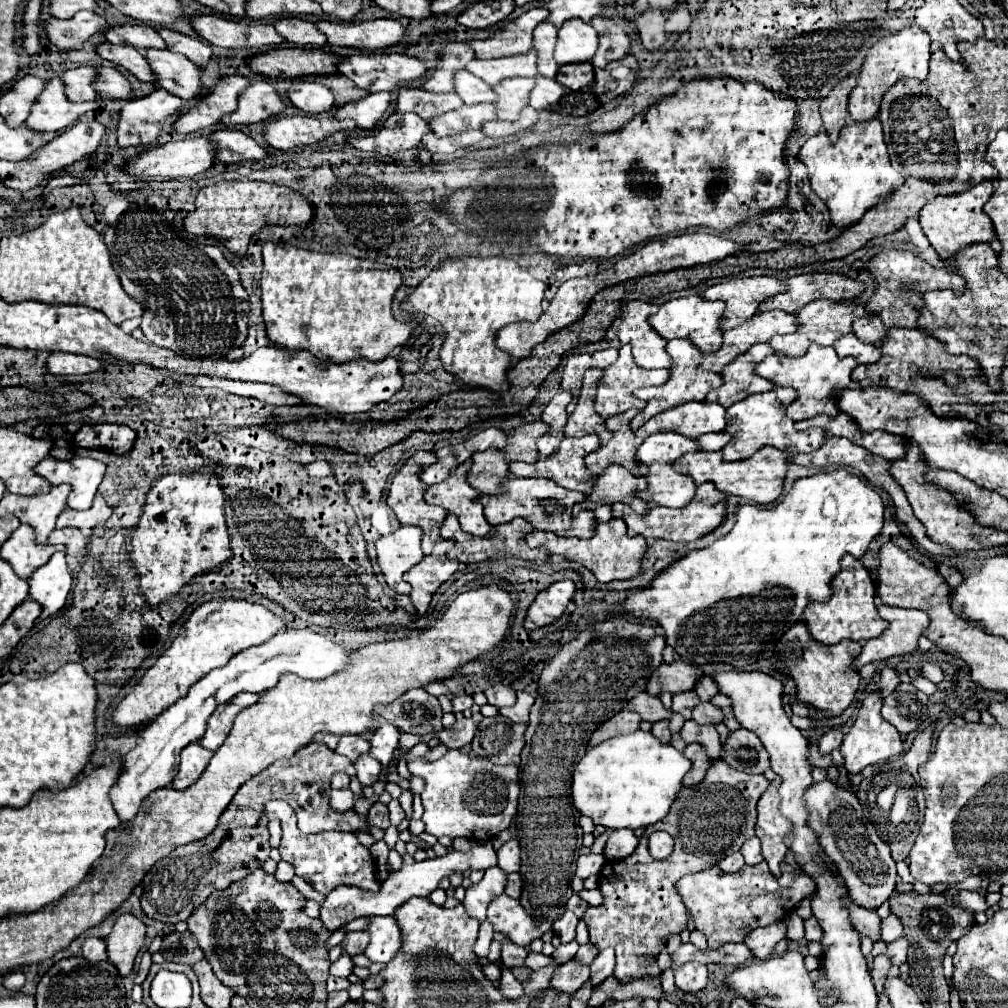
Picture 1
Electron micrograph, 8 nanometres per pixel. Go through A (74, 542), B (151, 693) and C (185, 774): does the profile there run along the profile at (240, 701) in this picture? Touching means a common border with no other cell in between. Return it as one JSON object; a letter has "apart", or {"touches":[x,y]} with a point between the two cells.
{"A":"apart","B":"apart","C":{"touches":[204,746]}}

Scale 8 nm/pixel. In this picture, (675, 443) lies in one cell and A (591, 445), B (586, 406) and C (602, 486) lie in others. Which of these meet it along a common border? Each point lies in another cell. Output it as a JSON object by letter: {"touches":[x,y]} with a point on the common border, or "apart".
{"A":"apart","B":"apart","C":{"touches":[643,491]}}

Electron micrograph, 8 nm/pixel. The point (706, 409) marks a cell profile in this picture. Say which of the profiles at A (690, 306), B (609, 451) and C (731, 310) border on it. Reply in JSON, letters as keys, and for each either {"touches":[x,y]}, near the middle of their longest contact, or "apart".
{"A":"apart","B":{"touches":[638,436]},"C":"apart"}

